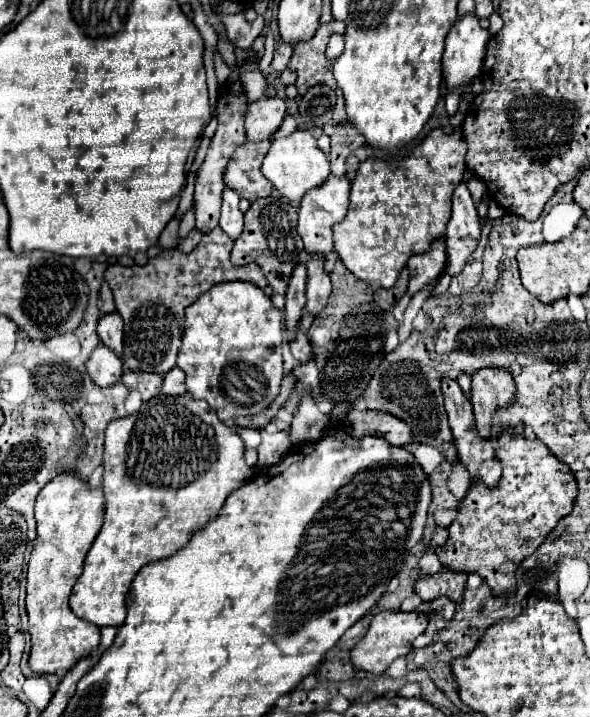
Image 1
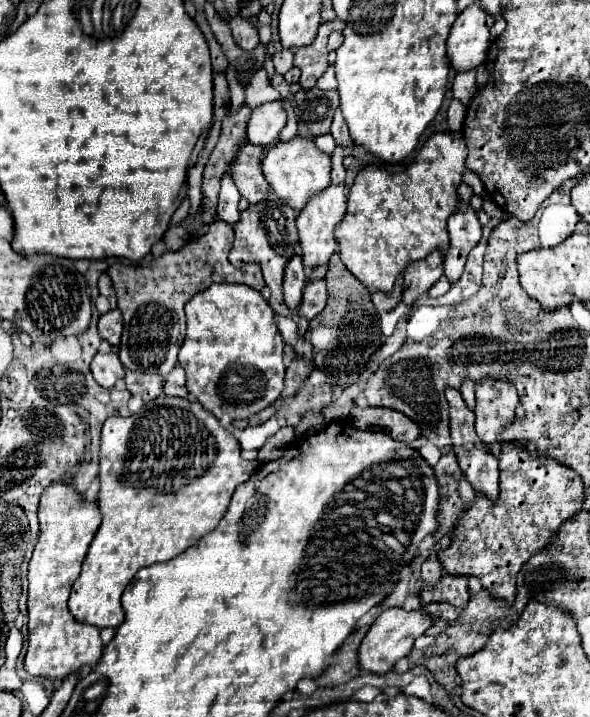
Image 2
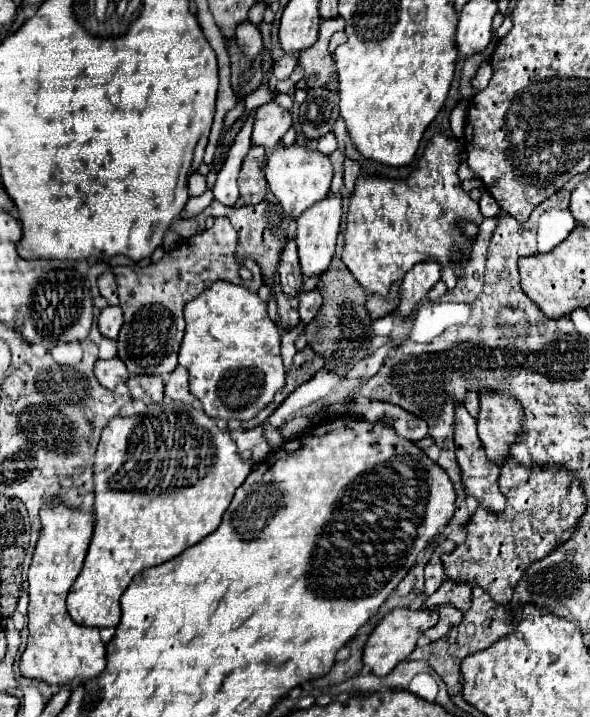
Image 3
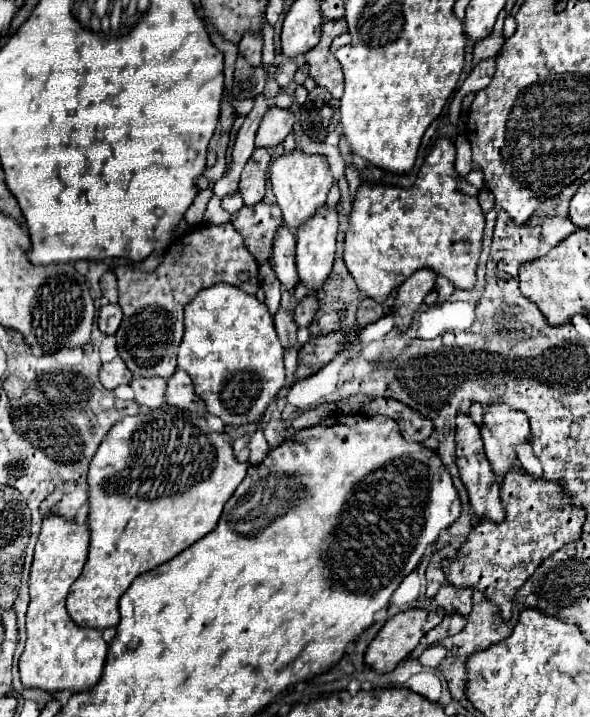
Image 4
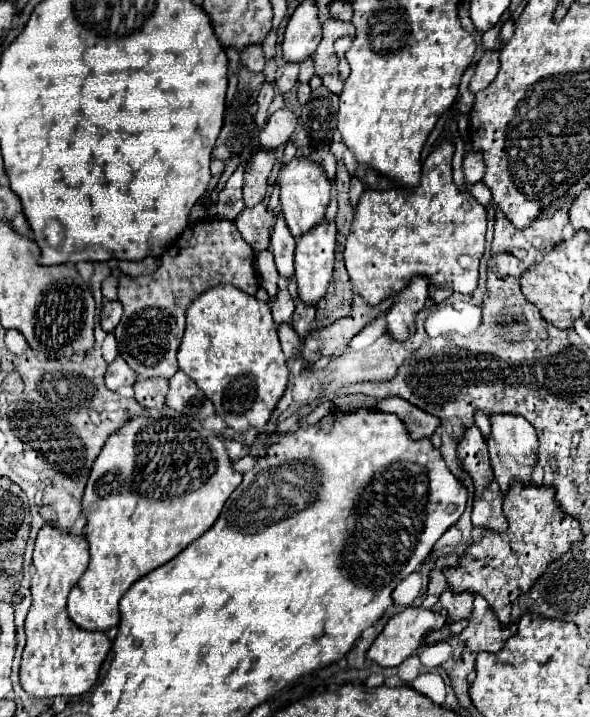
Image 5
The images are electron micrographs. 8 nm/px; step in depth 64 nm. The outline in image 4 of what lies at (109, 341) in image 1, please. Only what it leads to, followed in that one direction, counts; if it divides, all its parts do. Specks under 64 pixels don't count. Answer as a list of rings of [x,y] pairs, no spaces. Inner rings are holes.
[[[106,304],[100,308],[100,314],[98,314],[98,328],[104,332],[104,334],[114,334],[120,326],[120,320],[122,320],[122,308],[120,304]]]

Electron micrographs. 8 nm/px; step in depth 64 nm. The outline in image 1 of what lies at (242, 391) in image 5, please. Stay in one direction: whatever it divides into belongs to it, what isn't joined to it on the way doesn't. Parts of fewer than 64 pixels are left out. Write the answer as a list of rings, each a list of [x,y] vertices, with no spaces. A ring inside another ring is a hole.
[[[246,282],[216,284],[208,292],[200,294],[196,302],[186,308],[184,326],[186,328],[178,352],[178,368],[186,372],[186,388],[190,396],[196,400],[206,400],[222,422],[236,416],[258,414],[268,408],[270,402],[280,394],[280,380],[284,376],[282,314],[276,312],[272,300],[264,294],[262,288]]]

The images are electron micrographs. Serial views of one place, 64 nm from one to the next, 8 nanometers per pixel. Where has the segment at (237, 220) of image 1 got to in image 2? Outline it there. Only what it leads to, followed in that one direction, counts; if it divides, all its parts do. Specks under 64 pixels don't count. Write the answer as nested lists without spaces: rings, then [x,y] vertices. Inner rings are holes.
[[[232,160],[226,168],[226,174],[222,176],[220,180],[220,194],[218,194],[218,218],[228,222],[228,224],[234,224],[236,218],[238,218],[238,200],[240,200],[240,194],[238,194],[238,188],[232,180],[232,166],[234,166],[236,160]]]

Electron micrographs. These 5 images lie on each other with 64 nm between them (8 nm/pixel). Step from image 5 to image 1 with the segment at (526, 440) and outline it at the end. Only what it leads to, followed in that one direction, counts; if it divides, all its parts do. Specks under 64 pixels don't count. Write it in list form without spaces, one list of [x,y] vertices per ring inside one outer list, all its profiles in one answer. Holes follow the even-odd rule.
[[[480,370],[472,376],[472,406],[476,414],[476,430],[490,440],[492,418],[500,410],[508,410],[516,400],[516,386],[506,370]]]

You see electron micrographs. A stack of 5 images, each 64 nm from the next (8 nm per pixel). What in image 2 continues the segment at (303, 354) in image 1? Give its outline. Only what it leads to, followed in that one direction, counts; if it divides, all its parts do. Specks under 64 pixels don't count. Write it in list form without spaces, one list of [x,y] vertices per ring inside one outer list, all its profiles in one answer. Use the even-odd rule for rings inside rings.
[[[276,314],[276,322],[278,322],[278,330],[286,344],[295,351],[296,338],[298,338],[297,324],[290,318],[284,318],[280,314]]]

